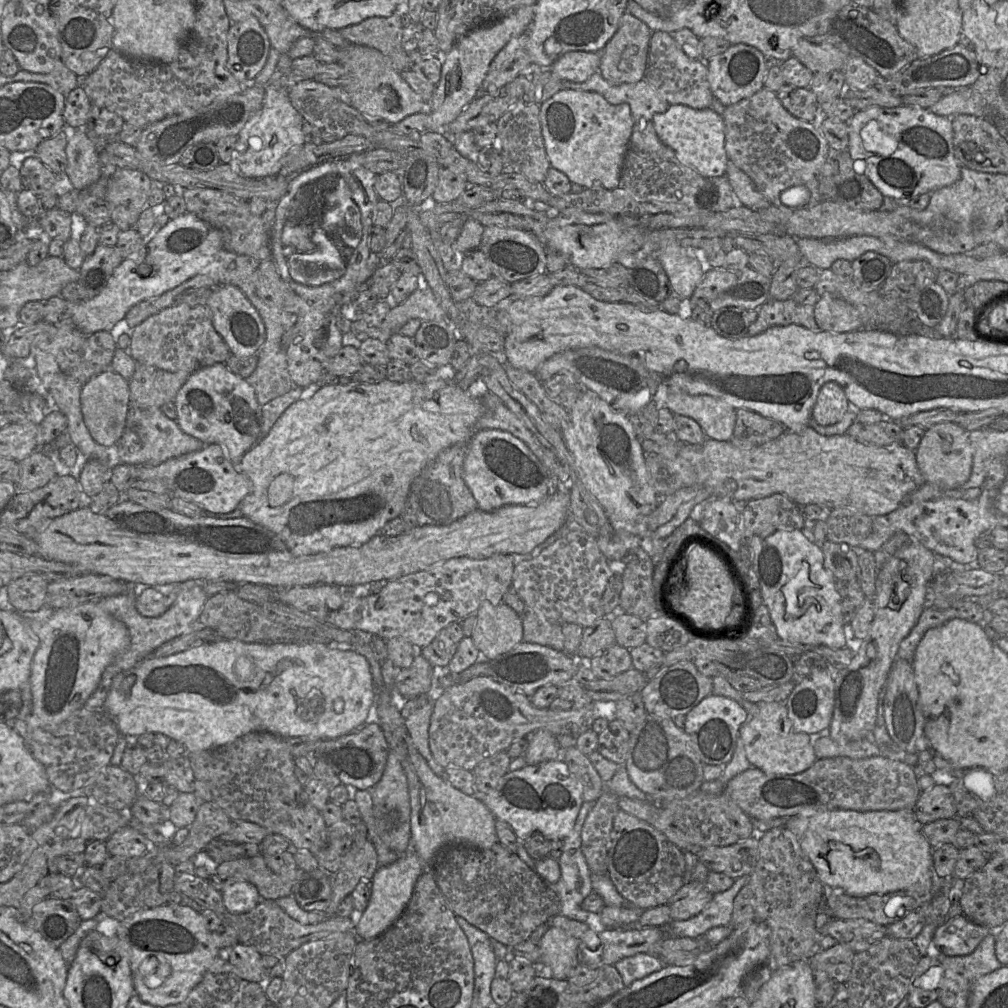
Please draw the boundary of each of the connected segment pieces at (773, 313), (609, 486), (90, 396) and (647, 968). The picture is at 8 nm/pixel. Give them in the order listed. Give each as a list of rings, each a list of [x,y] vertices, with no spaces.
[[[792,298],[784,301],[768,300],[758,308],[758,317],[750,325],[747,336],[761,334],[772,327],[791,324],[820,332],[815,320],[814,306],[798,304]]]
[[[583,390],[568,411],[563,438],[581,479],[601,504],[613,527],[612,536],[597,538],[603,555],[612,564],[621,564],[632,550],[642,548],[652,559],[652,538],[647,527],[647,517],[657,507],[659,496],[647,469],[646,454],[629,414],[613,409],[595,392]]]
[[[107,369],[83,384],[81,409],[84,422],[93,437],[101,445],[115,445],[125,428],[128,411],[131,406],[129,381],[118,373]]]
[[[638,953],[619,960],[614,967],[621,975],[624,986],[627,987],[634,981],[661,970],[665,965],[658,956]]]

